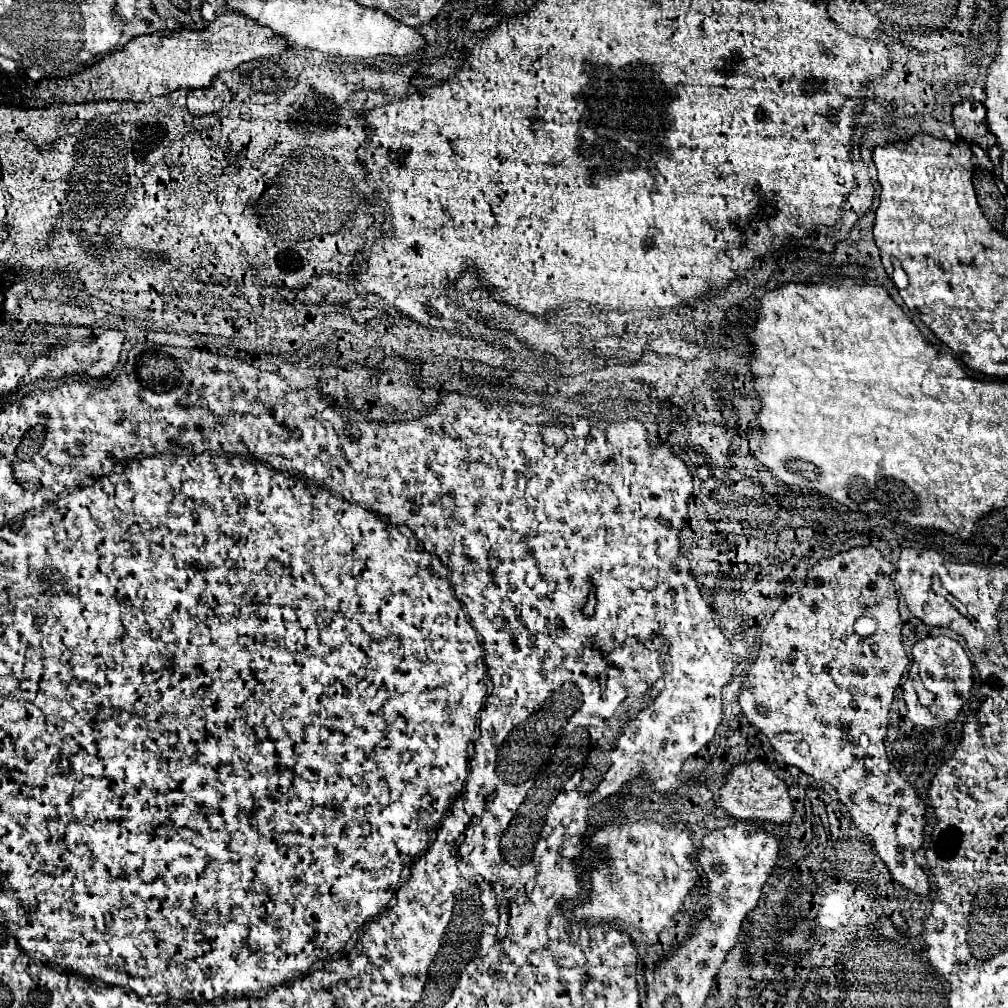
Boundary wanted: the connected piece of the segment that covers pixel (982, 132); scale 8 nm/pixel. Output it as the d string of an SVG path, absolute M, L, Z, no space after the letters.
M966 100L966 102L962 102L960 106L954 108L952 116L954 116L956 132L960 130L960 138L966 140L968 144L976 142L976 144L984 146L984 150L988 152L994 166L998 166L998 162L1000 162L1000 146L998 146L996 136L992 136L988 132L986 108L982 104L978 104L976 100Z

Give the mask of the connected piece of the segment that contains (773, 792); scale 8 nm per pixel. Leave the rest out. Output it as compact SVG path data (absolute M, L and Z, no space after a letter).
M752 760L728 770L726 784L720 788L720 806L736 820L790 824L794 806L790 796L786 796L786 788L788 786L778 776L774 776L774 772L762 760Z

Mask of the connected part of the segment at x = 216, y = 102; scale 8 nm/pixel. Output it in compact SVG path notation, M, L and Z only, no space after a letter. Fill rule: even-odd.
M218 78L210 86L192 90L188 94L188 110L192 116L216 114L228 104L230 104L230 92L228 92L226 84Z

